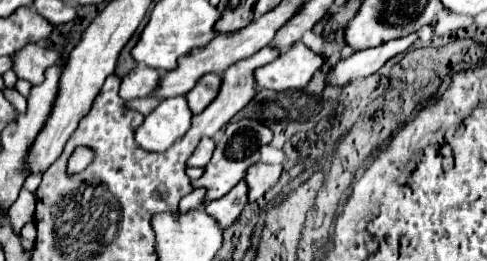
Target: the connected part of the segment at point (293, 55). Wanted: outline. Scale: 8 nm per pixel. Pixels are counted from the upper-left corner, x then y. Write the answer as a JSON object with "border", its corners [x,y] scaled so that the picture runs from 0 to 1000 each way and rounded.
{"border":[[[612,157],[587,203],[575,203],[559,241],[526,264],[522,310],[530,341],[624,341],[661,241],[665,226],[653,203],[637,195],[620,157]]]}

